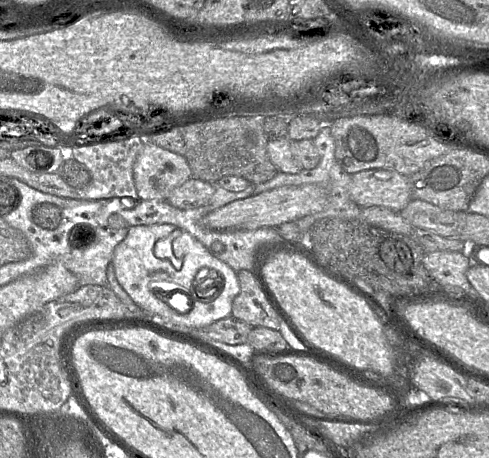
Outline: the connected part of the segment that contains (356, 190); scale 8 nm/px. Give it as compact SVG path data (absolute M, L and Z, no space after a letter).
M368 169L351 175L350 198L360 207L380 206L401 212L412 200L409 176L395 170Z

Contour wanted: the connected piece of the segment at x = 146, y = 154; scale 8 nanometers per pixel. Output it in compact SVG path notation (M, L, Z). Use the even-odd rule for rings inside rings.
M147 139L133 166L133 179L141 200L166 201L170 193L192 177L186 158Z

